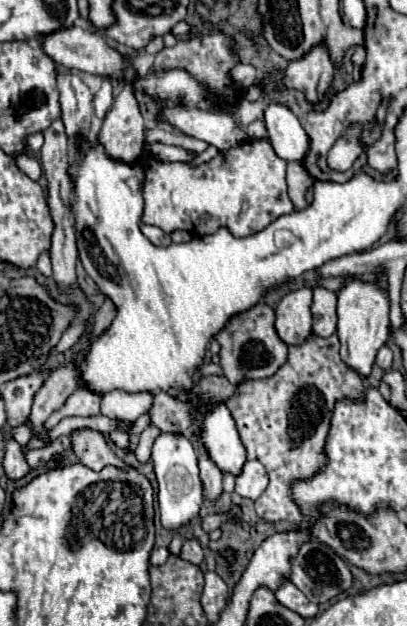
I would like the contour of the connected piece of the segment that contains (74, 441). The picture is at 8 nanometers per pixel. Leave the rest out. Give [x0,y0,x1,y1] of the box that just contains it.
[70,429,124,471]

